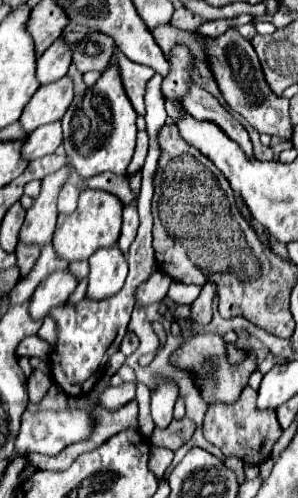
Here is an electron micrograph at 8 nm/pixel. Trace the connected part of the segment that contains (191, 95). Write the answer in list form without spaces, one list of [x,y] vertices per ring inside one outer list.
[[[190,83],[188,93],[180,99],[182,107],[194,117],[194,119],[202,119],[202,121],[210,121],[214,125],[218,125],[232,141],[236,141],[242,151],[252,157],[252,141],[246,133],[246,129],[240,125],[240,121],[236,121],[208,91],[204,91],[198,83]]]

